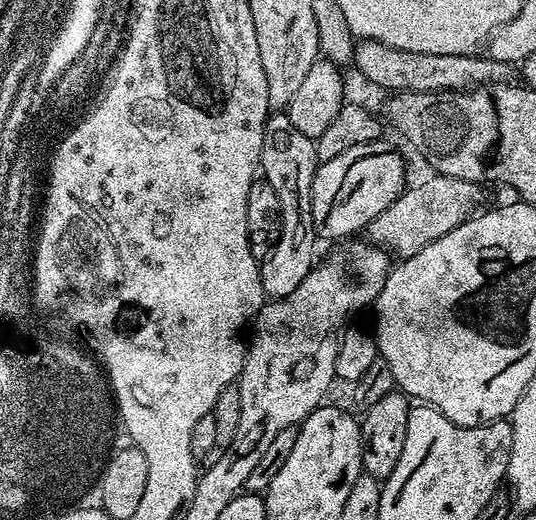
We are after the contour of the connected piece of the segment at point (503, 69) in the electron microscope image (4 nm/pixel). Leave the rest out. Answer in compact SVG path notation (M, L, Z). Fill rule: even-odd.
M362 39L355 46L352 66L369 83L388 93L399 91L460 91L484 89L491 83L510 82L510 64L500 63L481 53L444 55L443 53L411 53L383 45L383 41Z

